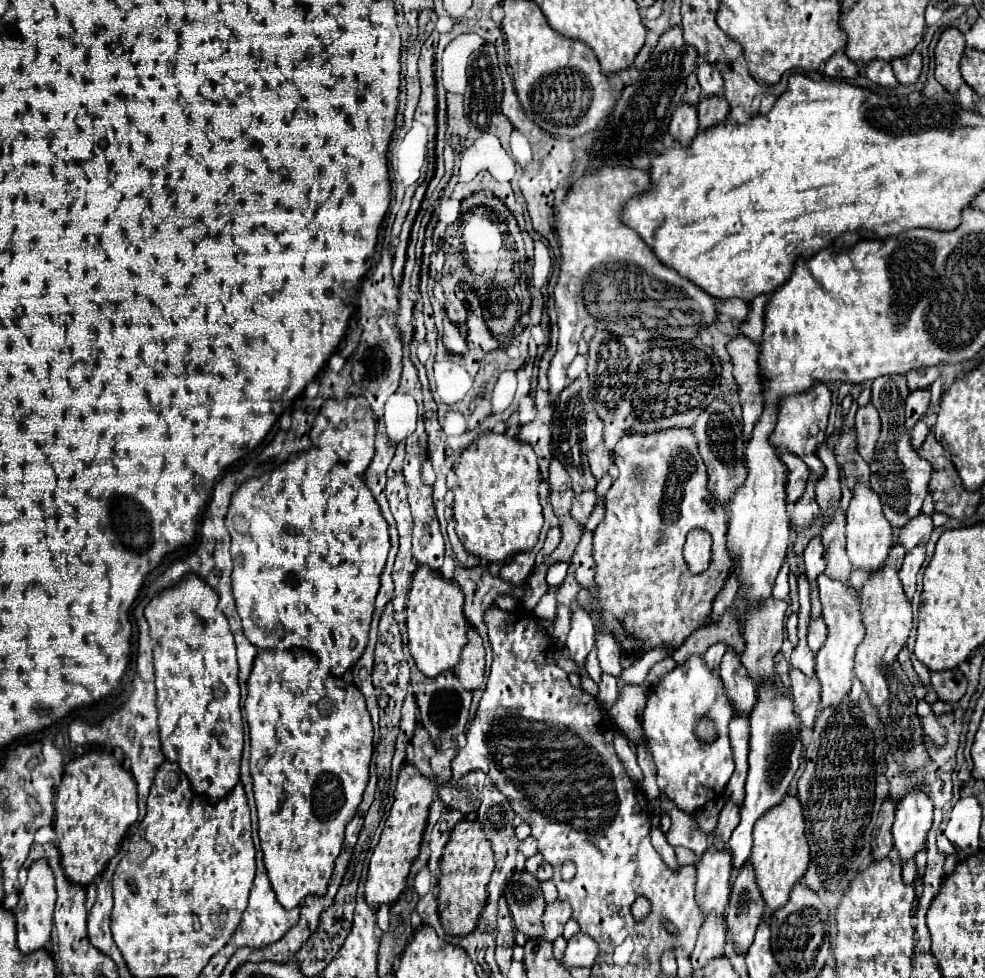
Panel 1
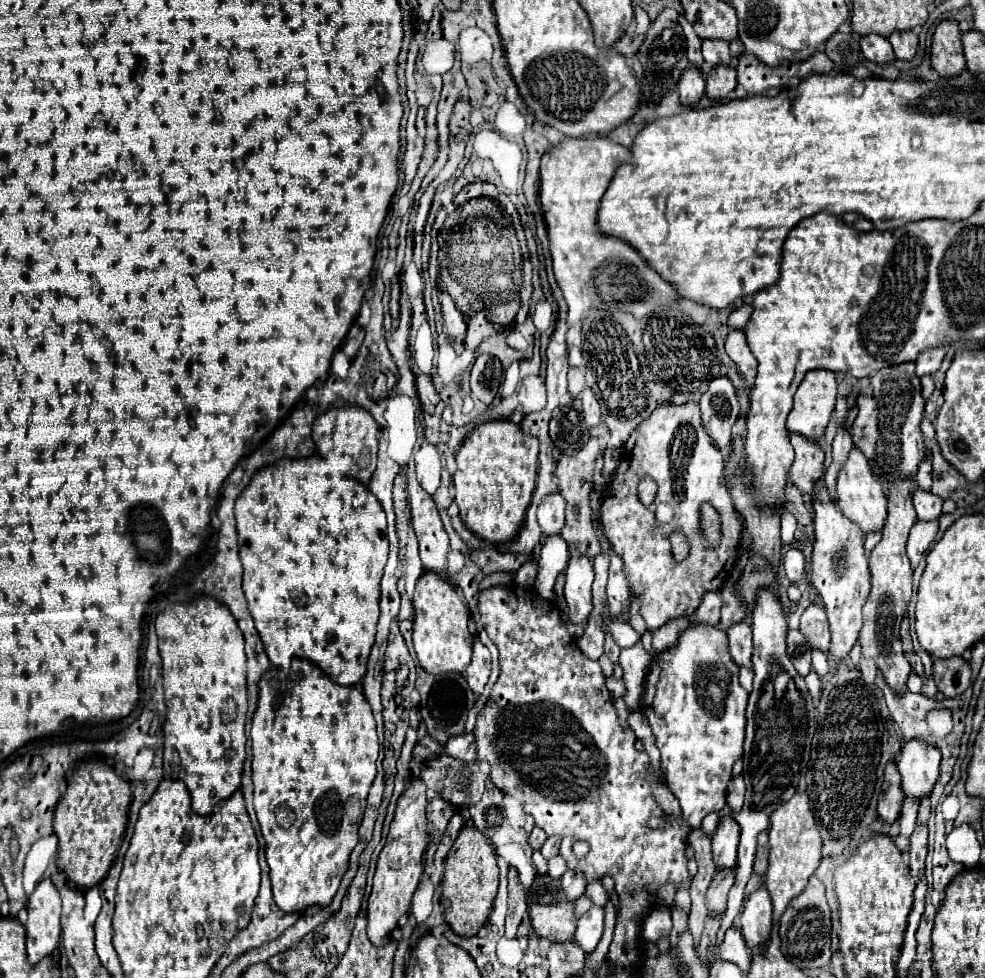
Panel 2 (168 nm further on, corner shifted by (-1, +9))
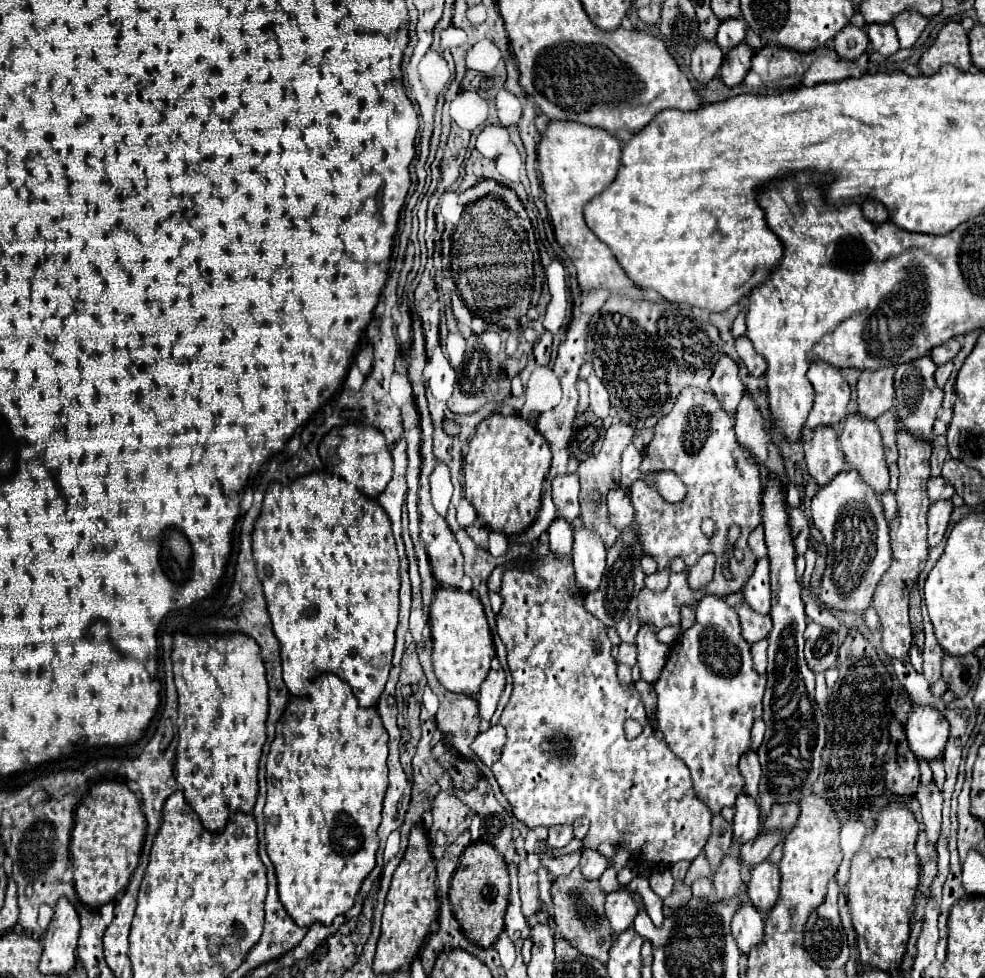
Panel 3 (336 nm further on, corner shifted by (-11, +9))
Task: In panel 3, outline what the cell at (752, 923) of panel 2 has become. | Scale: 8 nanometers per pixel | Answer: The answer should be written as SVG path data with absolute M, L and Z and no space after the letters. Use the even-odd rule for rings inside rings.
M768 859L754 865L748 875L748 897L752 903L758 905L762 913L766 913L778 897L778 887L780 887L780 871L776 863L770 863Z

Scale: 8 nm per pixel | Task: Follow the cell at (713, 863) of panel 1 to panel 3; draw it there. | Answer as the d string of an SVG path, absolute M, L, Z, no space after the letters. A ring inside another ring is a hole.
M744 791L736 799L734 805L734 841L746 843L760 835L762 821L760 821L760 807L754 797L746 795Z

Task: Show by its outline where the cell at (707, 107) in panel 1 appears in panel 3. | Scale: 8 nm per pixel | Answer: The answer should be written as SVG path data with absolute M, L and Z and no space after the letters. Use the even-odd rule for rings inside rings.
M742 41L742 43L736 45L736 47L732 47L732 49L724 55L722 69L720 69L720 77L722 77L722 81L724 81L728 87L734 87L734 85L742 83L744 75L746 75L748 69L750 69L752 55L754 55L754 49L752 49L746 41Z

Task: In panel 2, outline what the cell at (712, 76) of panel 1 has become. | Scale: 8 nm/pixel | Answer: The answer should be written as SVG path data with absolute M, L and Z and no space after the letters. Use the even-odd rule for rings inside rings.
M704 41L702 55L704 55L704 61L710 65L728 65L730 63L730 51L728 51L726 41Z

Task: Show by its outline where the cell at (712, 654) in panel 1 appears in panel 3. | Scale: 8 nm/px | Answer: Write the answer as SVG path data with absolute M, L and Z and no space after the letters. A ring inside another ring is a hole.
M762 557L748 581L748 585L742 589L744 603L752 605L758 613L770 613L772 607L772 595L770 595L770 563L768 557Z

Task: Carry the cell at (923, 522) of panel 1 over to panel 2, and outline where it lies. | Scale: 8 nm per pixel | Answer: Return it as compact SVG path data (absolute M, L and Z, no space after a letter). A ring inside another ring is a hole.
M916 489L912 499L914 499L914 509L918 515L918 521L926 523L926 521L936 521L940 517L940 511L942 511L942 499L940 497L934 497L932 493Z

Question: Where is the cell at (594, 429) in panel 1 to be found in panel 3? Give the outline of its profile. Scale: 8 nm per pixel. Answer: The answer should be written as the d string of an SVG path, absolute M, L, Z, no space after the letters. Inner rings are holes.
M592 373L588 377L588 385L590 385L590 409L600 417L608 417L610 411L610 401L608 401L608 391L602 385L602 381Z

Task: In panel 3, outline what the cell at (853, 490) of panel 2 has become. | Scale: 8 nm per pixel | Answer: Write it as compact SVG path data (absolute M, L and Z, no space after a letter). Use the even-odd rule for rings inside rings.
M860 413L848 415L840 433L840 447L846 455L848 467L858 469L864 481L882 495L882 491L888 489L890 477L876 421L862 417Z

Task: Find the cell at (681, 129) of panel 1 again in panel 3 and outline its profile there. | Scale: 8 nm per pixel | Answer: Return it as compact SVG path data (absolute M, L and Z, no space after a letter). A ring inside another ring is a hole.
M700 41L692 51L692 63L690 69L698 83L708 83L720 69L724 59L722 49L716 45L716 41Z

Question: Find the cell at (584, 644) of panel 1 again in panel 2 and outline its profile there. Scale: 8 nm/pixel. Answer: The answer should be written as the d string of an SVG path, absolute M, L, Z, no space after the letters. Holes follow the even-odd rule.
M588 557L570 559L568 569L566 569L566 585L564 585L564 595L570 611L570 621L580 625L588 619L592 611L592 587L594 581L594 571L592 571L592 561Z

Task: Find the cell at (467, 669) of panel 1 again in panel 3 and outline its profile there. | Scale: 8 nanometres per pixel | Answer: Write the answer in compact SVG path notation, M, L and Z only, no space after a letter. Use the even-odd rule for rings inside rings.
M494 657L492 659L492 669L484 681L484 685L480 687L480 697L478 697L478 705L480 705L480 719L482 721L490 721L494 711L496 711L496 705L498 705L498 699L504 691L504 685L506 685L506 673L502 669L502 665L498 663L498 659Z

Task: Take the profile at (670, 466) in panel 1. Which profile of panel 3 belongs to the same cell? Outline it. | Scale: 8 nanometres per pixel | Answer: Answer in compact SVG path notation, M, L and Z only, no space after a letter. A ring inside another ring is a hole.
M686 387L676 399L674 409L656 423L654 439L650 441L642 463L642 473L650 471L672 471L684 481L688 489L688 495L682 503L668 503L662 497L658 497L658 489L652 483L644 483L640 479L630 487L640 539L644 551L656 559L658 571L670 567L674 557L680 557L690 567L704 553L716 555L714 579L706 587L694 591L688 585L686 571L682 573L672 571L670 585L666 591L640 595L638 601L640 623L650 621L654 623L656 629L662 629L666 625L678 625L682 605L694 607L708 593L726 597L734 591L740 591L746 585L758 561L748 547L748 535L762 521L760 517L762 483L756 457L752 457L752 453L742 449L740 443L736 441L734 417L720 407L712 389L696 389L696 387ZM706 517L710 517L716 525L716 531L710 539L700 531L700 523ZM732 525L740 527L738 547L744 551L742 563L736 561L732 553L728 553L728 531Z

